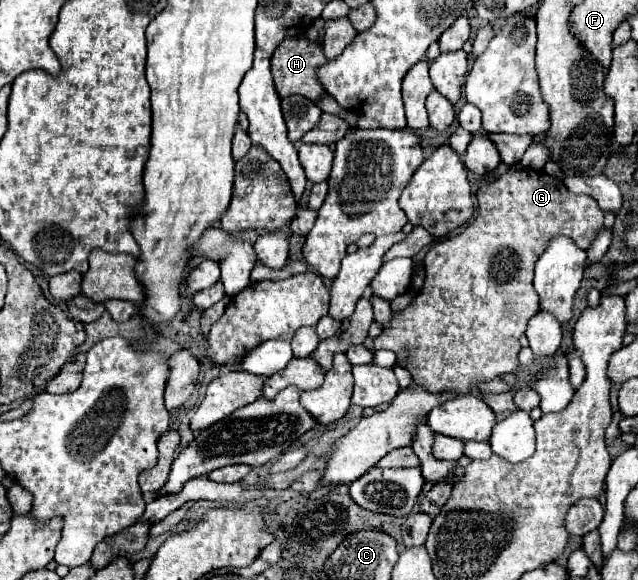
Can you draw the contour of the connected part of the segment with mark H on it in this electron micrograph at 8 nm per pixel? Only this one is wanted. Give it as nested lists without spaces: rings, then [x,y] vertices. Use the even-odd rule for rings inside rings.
[[[287,38],[283,40],[273,58],[271,58],[271,70],[275,78],[275,88],[281,98],[291,96],[291,94],[301,94],[313,102],[321,100],[325,94],[325,88],[321,88],[321,82],[317,80],[317,70],[327,64],[327,58],[323,54],[323,48],[319,42],[311,42],[307,38]]]

